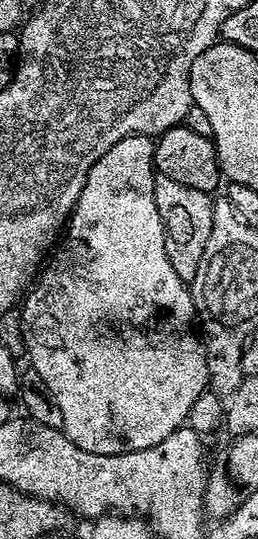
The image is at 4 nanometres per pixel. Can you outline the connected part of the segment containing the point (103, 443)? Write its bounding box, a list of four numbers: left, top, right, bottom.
[22,135,210,455]

